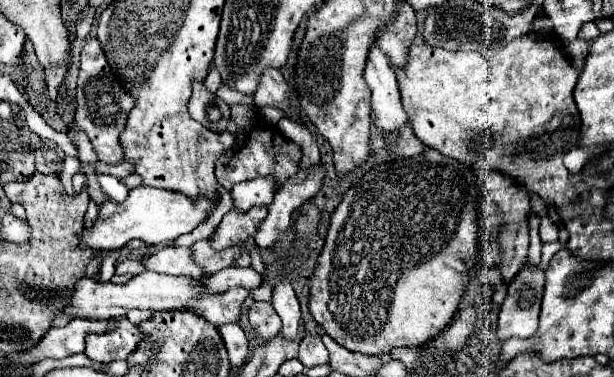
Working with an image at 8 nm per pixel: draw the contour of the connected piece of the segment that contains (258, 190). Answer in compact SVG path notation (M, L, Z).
M270 177L242 181L232 187L230 195L238 211L246 211L252 205L268 205L274 197L274 181Z

